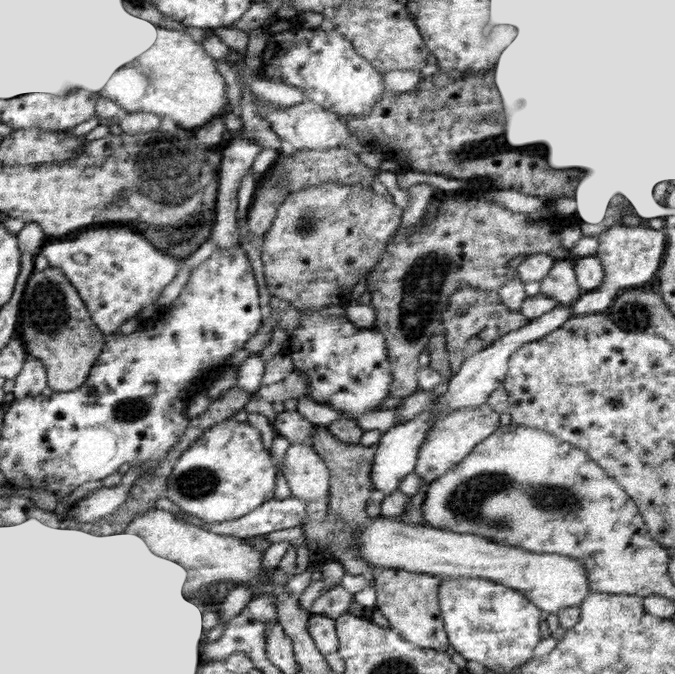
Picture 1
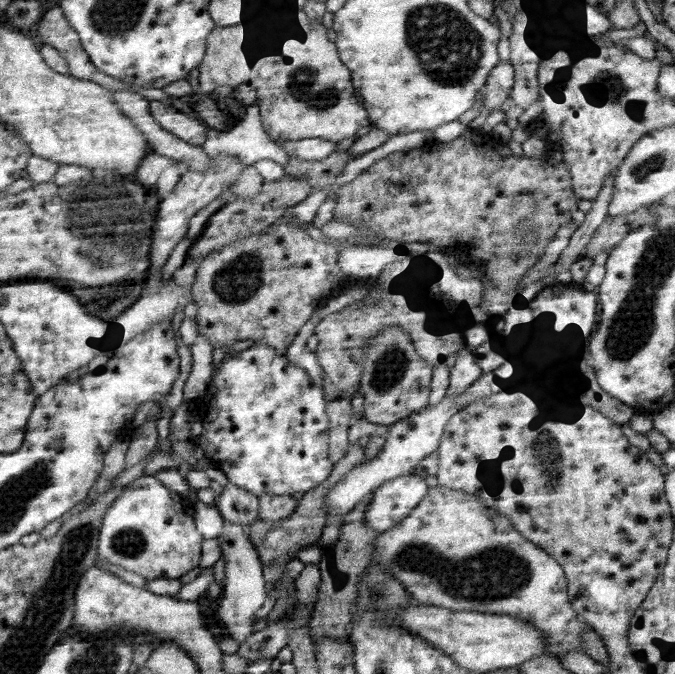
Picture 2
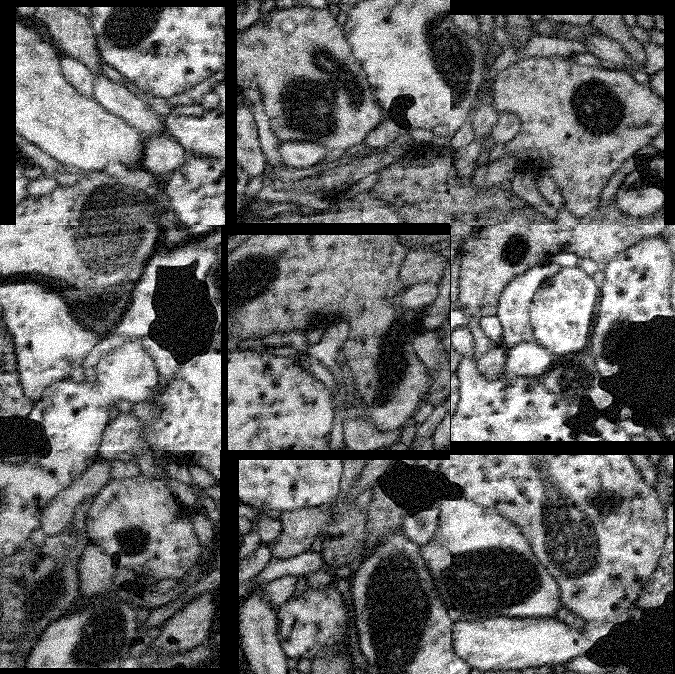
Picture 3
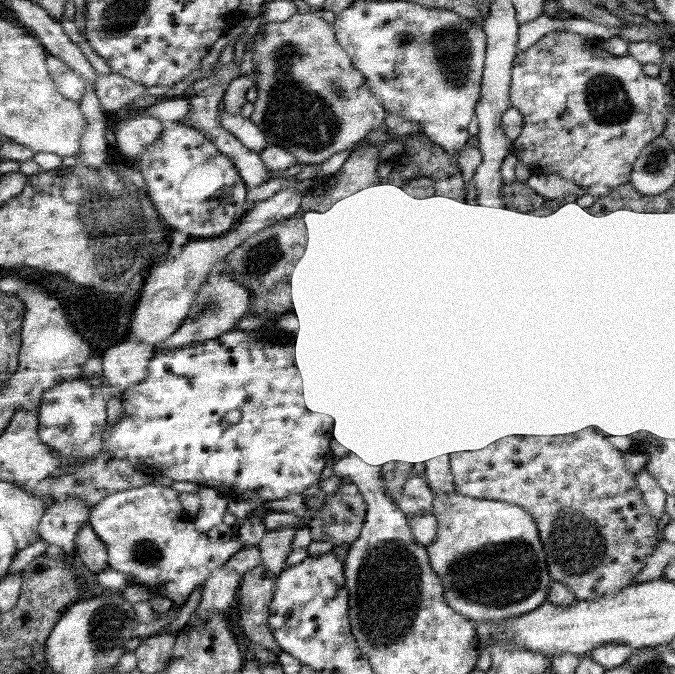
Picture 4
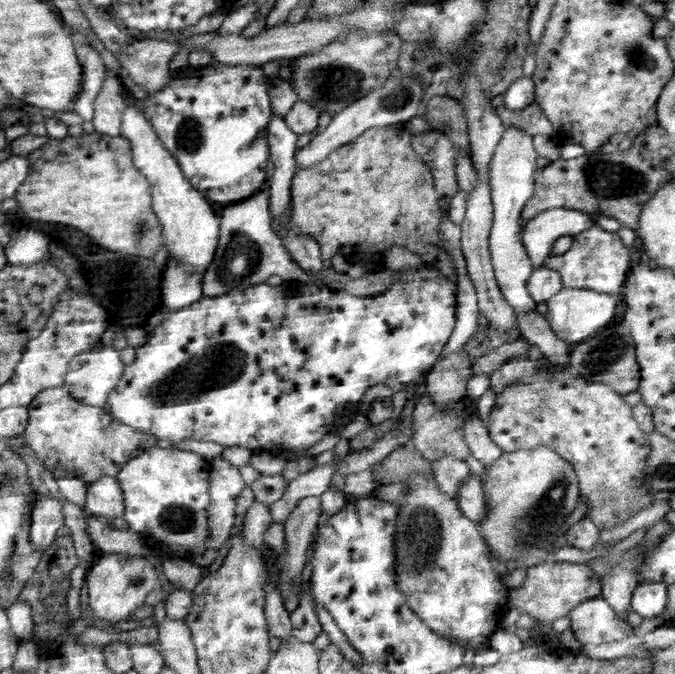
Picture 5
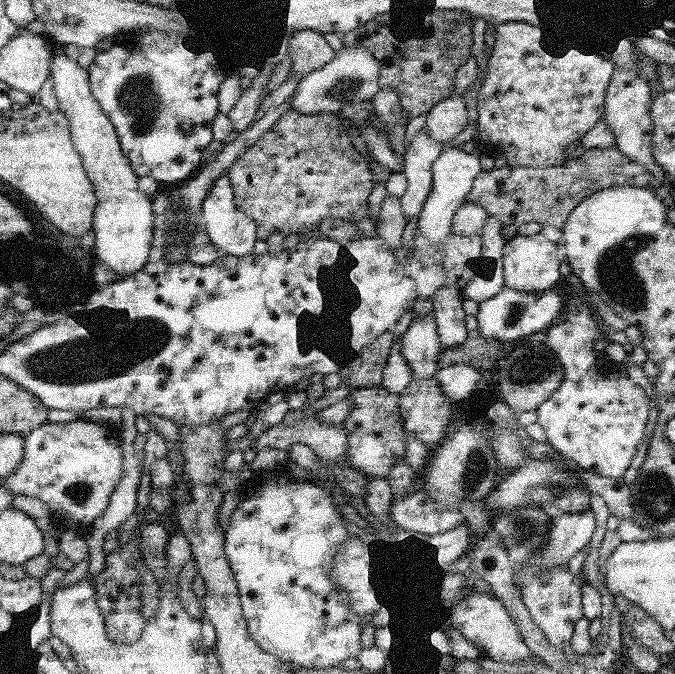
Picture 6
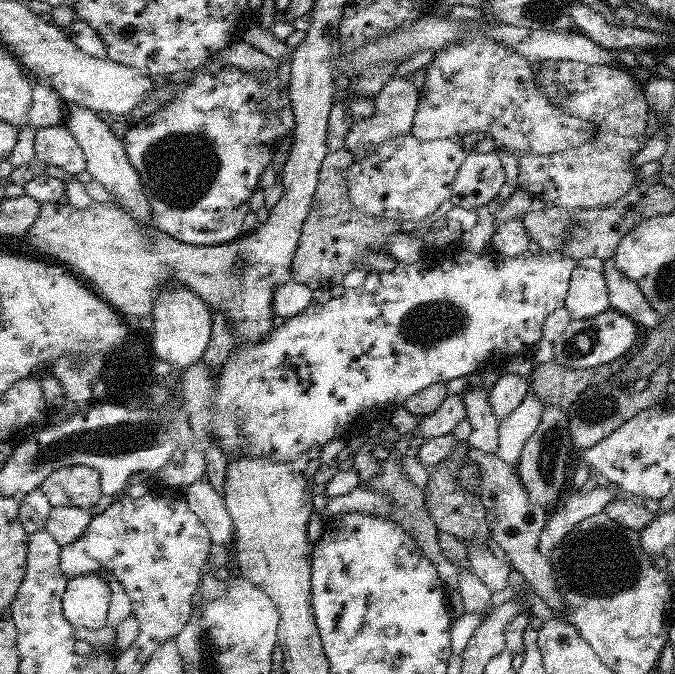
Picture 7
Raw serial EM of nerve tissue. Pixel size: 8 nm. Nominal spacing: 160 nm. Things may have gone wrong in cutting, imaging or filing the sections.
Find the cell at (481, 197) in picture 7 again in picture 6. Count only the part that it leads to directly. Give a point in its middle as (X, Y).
(445, 119)

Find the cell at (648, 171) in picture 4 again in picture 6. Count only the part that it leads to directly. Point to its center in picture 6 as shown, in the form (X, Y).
(627, 106)

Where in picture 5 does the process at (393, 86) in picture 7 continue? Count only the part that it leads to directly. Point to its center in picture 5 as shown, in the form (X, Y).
(396, 102)

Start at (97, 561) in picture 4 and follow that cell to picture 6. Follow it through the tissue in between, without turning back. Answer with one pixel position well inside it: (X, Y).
(3, 455)

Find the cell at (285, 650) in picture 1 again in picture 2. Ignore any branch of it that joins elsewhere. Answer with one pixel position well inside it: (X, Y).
(171, 665)

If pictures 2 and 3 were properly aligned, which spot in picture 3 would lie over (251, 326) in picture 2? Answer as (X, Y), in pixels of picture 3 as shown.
(254, 336)

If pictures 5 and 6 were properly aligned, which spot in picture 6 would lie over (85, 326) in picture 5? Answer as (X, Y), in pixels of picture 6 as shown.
(6, 289)

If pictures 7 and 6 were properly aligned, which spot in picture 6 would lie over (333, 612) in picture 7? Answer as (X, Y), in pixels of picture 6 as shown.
(257, 555)

